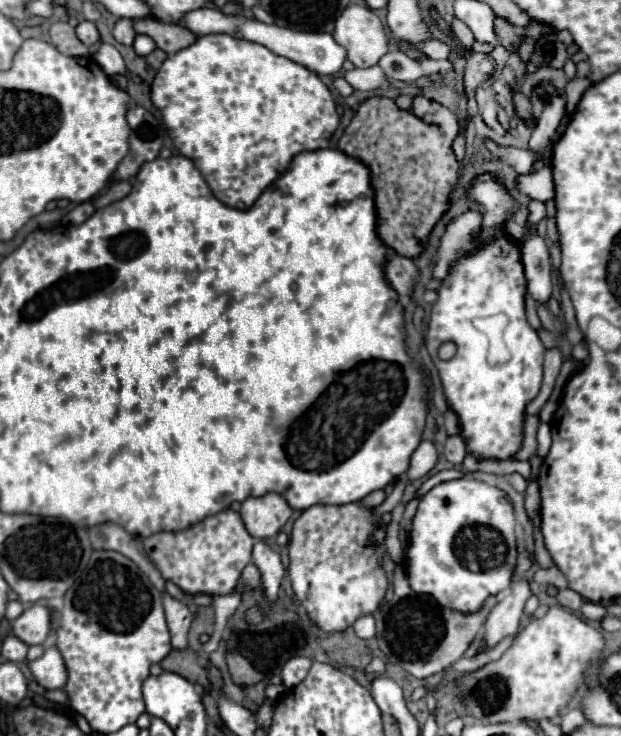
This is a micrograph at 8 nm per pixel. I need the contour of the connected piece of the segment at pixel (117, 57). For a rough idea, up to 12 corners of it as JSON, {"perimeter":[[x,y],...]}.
{"perimeter":[[101,44],[95,62],[107,72],[125,74],[125,62],[111,44]]}

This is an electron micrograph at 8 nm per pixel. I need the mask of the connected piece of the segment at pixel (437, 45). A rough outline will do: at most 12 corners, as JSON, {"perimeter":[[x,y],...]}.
{"perimeter":[[441,40],[423,44],[429,58],[441,60],[453,54],[453,46]]}

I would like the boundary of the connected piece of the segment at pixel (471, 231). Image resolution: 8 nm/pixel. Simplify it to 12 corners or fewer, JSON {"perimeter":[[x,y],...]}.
{"perimeter":[[481,214],[453,218],[439,242],[433,278],[475,248]]}

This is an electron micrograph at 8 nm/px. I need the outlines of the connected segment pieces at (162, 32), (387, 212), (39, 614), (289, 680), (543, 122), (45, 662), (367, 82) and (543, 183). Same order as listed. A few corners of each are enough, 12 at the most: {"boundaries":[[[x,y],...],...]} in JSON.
{"boundaries":[[[137,18],[137,34],[151,36],[171,54],[191,46],[197,34],[155,18]],[[361,102],[339,150],[371,172],[381,242],[417,256],[459,164],[439,126]],[[31,604],[11,626],[27,646],[43,644],[53,626],[53,610]],[[303,656],[287,660],[283,666],[283,684],[293,688],[311,668]],[[555,90],[531,134],[529,150],[543,152],[565,114],[565,92]],[[55,646],[27,662],[37,684],[63,688],[67,670]],[[353,68],[343,78],[355,90],[385,86],[385,74],[375,68]],[[551,168],[519,176],[519,190],[533,200],[553,200]]]}

